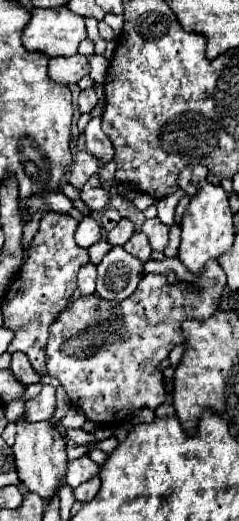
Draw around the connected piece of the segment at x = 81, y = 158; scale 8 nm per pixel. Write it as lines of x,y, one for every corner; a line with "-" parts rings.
84,134
79,136
76,147
77,153
75,153
75,161
73,161
73,167
71,167
67,179
69,179
69,183
75,189
81,189
89,181
89,177
97,173
97,159
85,151

